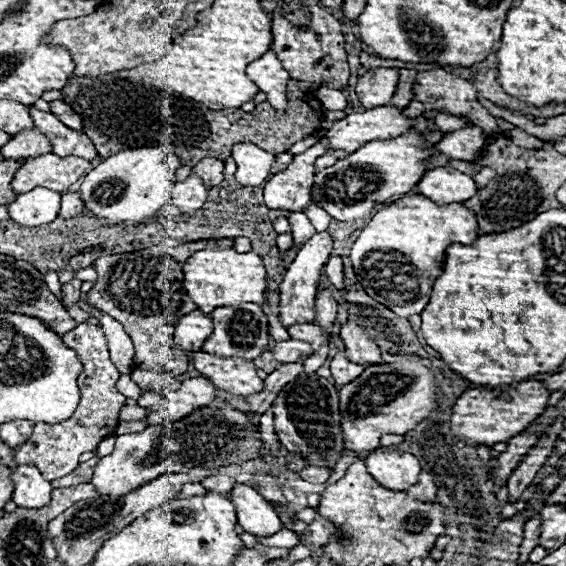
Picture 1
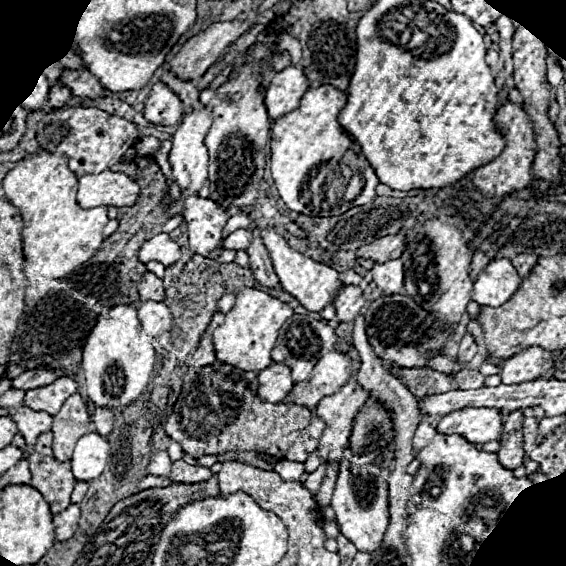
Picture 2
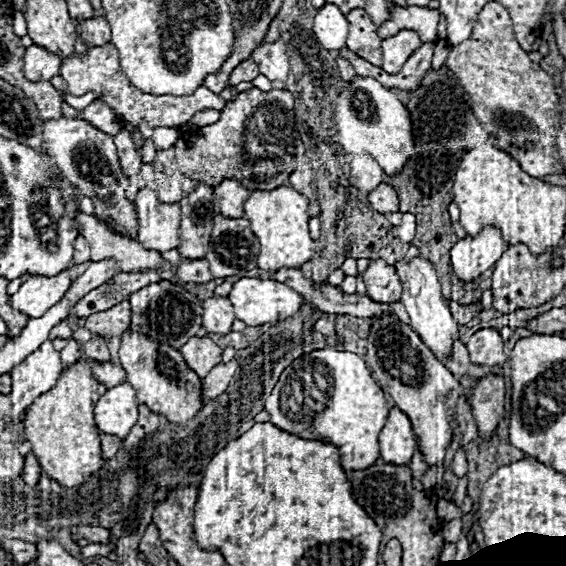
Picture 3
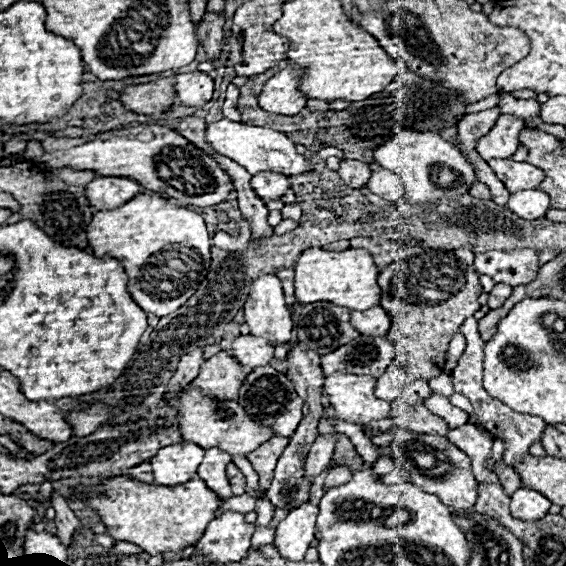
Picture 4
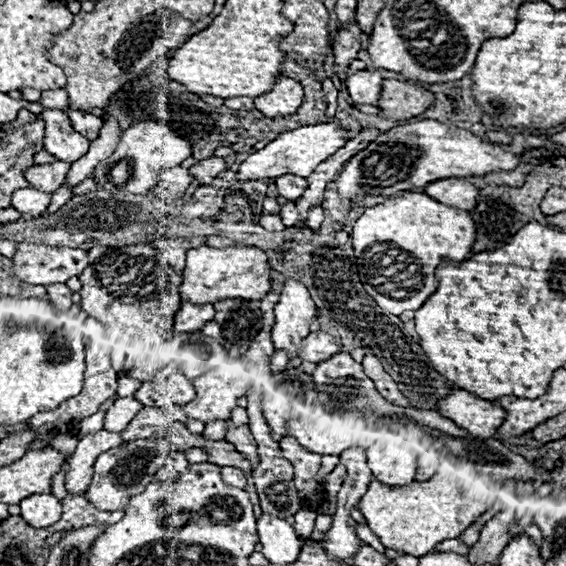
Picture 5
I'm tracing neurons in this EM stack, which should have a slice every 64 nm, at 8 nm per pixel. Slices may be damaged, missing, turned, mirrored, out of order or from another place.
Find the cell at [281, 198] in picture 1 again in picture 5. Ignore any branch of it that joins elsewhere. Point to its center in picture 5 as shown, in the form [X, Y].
[291, 188]

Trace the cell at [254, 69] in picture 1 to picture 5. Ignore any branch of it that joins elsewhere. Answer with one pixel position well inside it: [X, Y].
[287, 97]

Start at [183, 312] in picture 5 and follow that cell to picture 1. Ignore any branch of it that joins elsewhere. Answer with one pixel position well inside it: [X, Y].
[195, 327]

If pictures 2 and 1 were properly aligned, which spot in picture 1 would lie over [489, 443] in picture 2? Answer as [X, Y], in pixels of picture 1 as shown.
[251, 542]

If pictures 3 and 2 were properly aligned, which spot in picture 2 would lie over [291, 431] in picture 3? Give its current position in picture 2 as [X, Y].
[367, 161]

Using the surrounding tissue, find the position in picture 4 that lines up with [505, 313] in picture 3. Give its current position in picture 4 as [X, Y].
[225, 66]

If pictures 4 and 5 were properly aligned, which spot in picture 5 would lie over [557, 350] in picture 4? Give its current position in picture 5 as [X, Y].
[12, 351]

